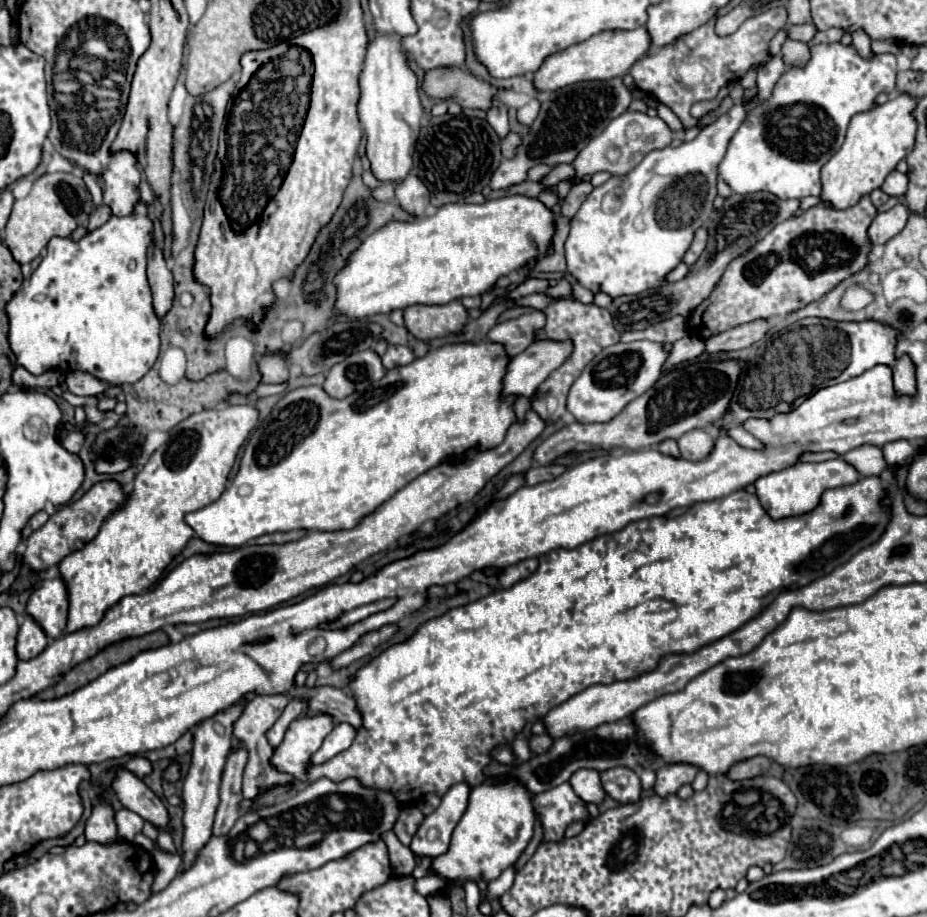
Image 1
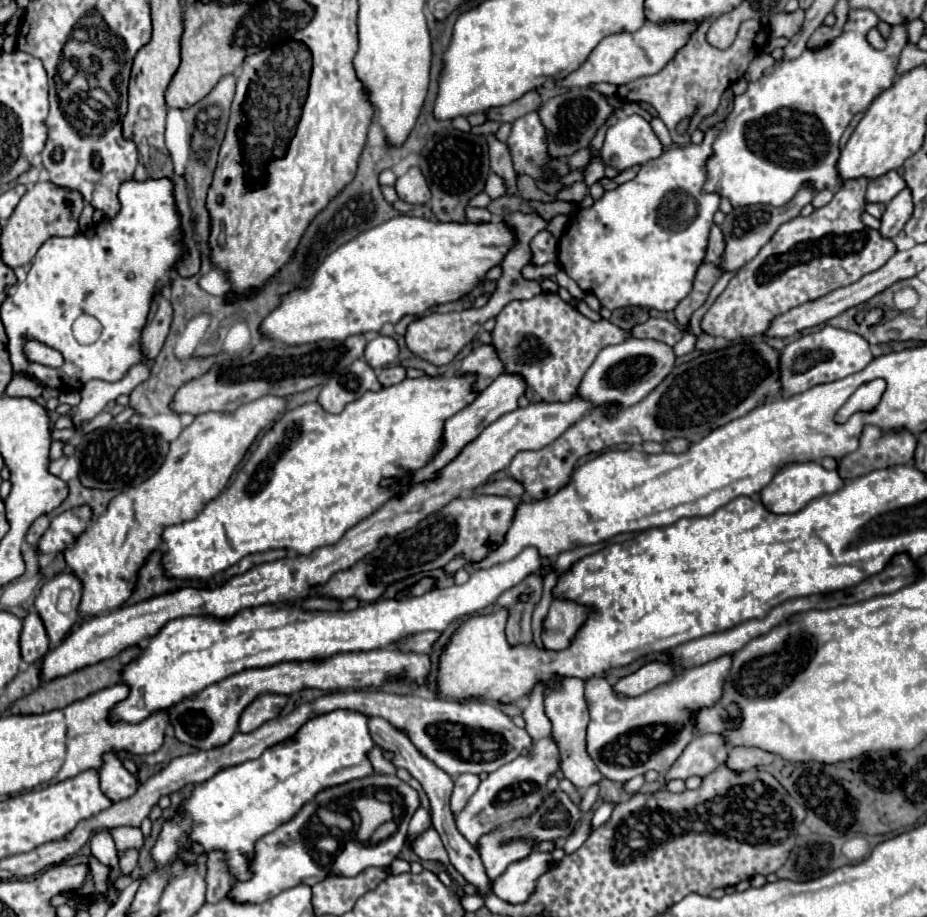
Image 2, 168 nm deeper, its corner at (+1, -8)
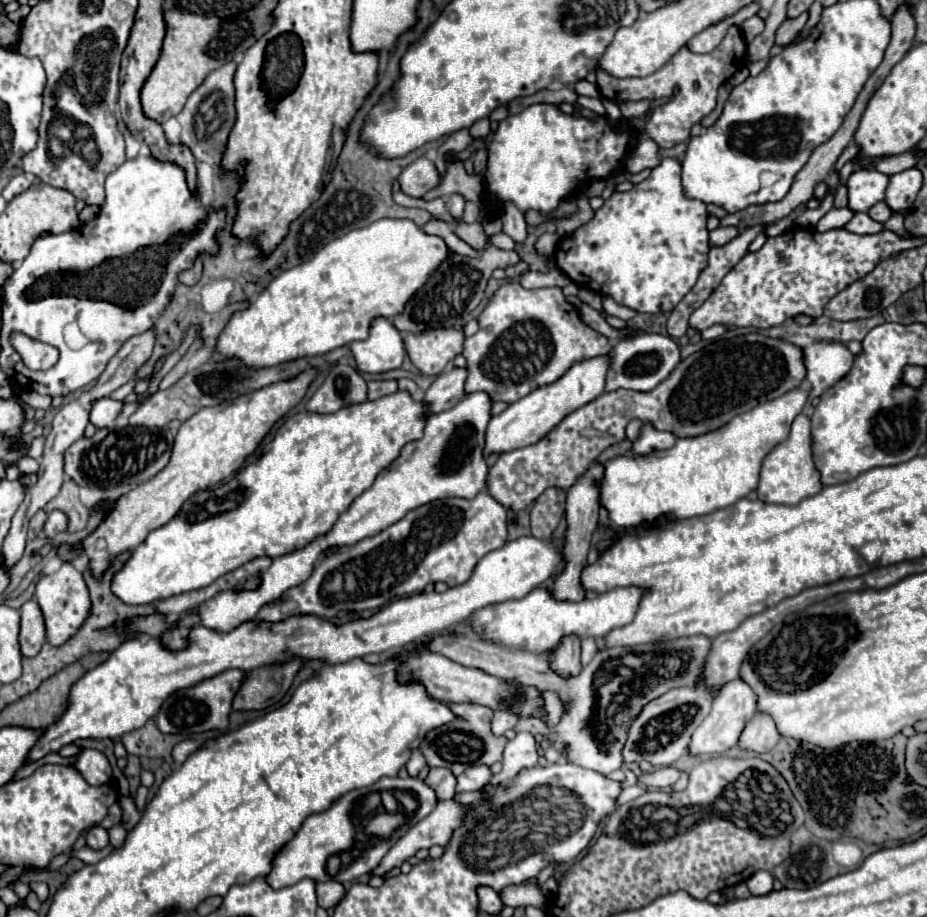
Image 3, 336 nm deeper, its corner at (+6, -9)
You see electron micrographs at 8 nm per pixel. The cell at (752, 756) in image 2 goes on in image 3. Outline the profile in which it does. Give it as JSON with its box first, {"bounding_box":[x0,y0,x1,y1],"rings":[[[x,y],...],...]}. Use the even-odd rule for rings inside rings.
{"bounding_box":[739,713,781,753],"rings":[[[755,713],[755,717],[751,717],[751,721],[745,725],[739,737],[739,745],[743,749],[765,753],[771,749],[771,745],[775,745],[775,741],[779,741],[779,737],[781,735],[775,727],[773,717],[767,713]]]}

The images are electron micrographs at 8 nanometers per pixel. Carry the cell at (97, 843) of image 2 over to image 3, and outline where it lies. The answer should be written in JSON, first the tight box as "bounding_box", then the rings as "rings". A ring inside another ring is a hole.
{"bounding_box":[87,825,109,849],"rings":[[[99,825],[93,827],[93,829],[89,829],[89,833],[87,833],[87,847],[91,847],[91,849],[103,849],[107,845],[109,845],[107,829],[103,829]]]}

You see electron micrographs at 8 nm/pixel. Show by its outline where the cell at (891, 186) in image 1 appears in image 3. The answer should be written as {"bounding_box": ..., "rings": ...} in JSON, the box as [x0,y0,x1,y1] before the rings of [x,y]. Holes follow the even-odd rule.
{"bounding_box":[847,169,889,213],"rings":[[[875,169],[851,173],[847,181],[847,199],[849,199],[847,207],[855,213],[869,211],[875,203],[885,199],[887,183],[889,183],[889,177]]]}

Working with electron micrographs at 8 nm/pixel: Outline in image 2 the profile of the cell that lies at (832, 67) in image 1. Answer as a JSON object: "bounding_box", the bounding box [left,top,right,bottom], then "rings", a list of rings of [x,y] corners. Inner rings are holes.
{"bounding_box":[706,10,906,208],"rings":[[[850,10],[850,18],[842,36],[820,50],[804,50],[796,60],[780,60],[760,80],[750,82],[742,96],[734,98],[734,108],[720,128],[720,136],[714,142],[714,154],[706,164],[708,182],[706,192],[716,192],[732,202],[734,208],[750,204],[784,206],[796,192],[808,184],[814,192],[838,188],[836,160],[840,156],[840,138],[858,112],[864,112],[880,92],[894,84],[898,56],[906,46],[906,28],[894,26],[884,50],[874,50],[866,42],[866,32],[878,24],[878,16],[872,10]]]}

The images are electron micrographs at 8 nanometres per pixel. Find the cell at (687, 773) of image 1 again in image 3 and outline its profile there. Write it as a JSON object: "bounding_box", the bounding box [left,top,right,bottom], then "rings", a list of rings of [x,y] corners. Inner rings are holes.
{"bounding_box":[691,677,757,755],"rings":[[[737,677],[735,681],[729,681],[719,697],[713,701],[711,713],[705,717],[705,721],[695,729],[693,737],[691,737],[691,753],[693,755],[701,755],[701,753],[709,753],[709,755],[717,755],[717,753],[725,753],[729,751],[737,741],[739,735],[743,731],[743,727],[747,725],[747,721],[757,713],[757,701],[755,701],[755,691],[751,689],[751,685],[747,685],[741,677]]]}

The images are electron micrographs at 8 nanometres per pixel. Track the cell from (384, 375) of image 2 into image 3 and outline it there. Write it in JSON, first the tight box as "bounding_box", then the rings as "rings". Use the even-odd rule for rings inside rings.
{"bounding_box":[367,381,397,401],"rings":[[[371,381],[369,383],[369,395],[367,395],[367,399],[375,401],[375,399],[391,395],[395,391],[397,391],[397,381]]]}

